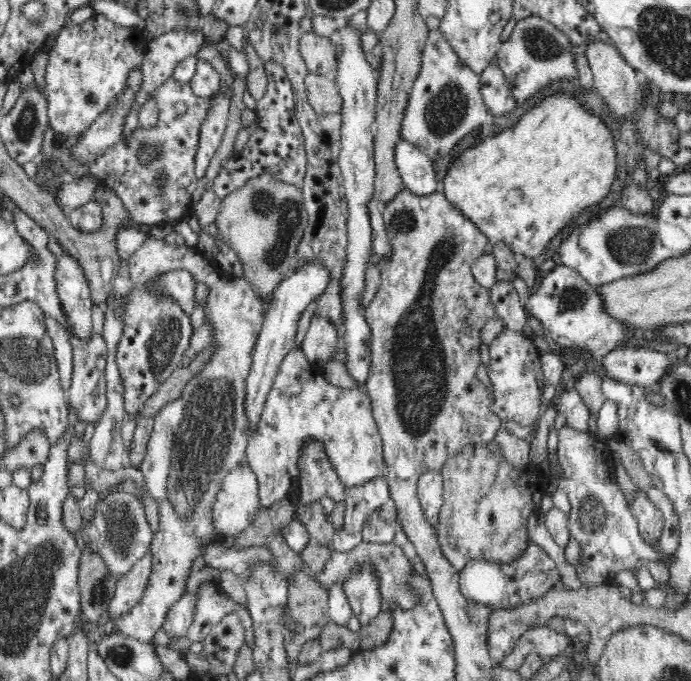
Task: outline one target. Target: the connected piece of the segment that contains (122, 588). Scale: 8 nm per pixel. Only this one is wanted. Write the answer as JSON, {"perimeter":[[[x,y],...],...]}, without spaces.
{"perimeter":[[[150,549],[146,553],[146,557],[143,557],[124,577],[117,580],[112,600],[107,606],[111,618],[120,618],[122,614],[130,612],[143,597],[154,566]]]}

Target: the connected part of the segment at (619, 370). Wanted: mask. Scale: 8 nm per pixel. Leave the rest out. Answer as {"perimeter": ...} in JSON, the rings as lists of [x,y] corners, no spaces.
{"perimeter":[[[648,347],[618,348],[602,358],[605,376],[642,388],[660,382],[674,364],[674,358]]]}

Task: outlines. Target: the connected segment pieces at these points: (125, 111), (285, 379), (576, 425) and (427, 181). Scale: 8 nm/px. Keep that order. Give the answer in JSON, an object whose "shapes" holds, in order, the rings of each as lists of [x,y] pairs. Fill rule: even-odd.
{"shapes":[[[[136,67],[128,74],[128,88],[117,94],[111,100],[110,106],[102,111],[94,122],[85,130],[80,144],[72,150],[72,154],[80,160],[92,160],[101,155],[107,147],[116,144],[122,138],[124,120],[132,110],[136,92],[140,90],[143,80],[141,67]]],[[[290,350],[278,367],[258,429],[248,437],[245,461],[256,473],[261,508],[270,508],[284,498],[298,498],[298,460],[302,456],[300,448],[306,440],[322,442],[335,473],[345,487],[361,485],[386,474],[383,442],[367,388],[362,385],[346,390],[334,386],[323,377],[320,369],[319,364],[304,357],[302,350]]],[[[575,388],[557,393],[552,402],[556,405],[558,414],[564,414],[568,428],[578,432],[588,432],[592,411],[588,410]]],[[[402,139],[394,148],[394,157],[405,188],[414,196],[428,196],[438,190],[433,161],[418,146]]]]}

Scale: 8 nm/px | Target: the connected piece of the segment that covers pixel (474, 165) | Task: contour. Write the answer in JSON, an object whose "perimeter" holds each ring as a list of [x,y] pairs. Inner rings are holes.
{"perimeter":[[[564,92],[551,94],[546,98],[538,101],[534,108],[526,110],[520,117],[520,122],[514,128],[508,128],[504,132],[498,134],[494,138],[486,136],[486,140],[481,140],[480,144],[472,146],[470,150],[462,152],[458,160],[454,160],[454,164],[450,166],[448,174],[444,176],[444,194],[452,206],[462,212],[463,216],[473,222],[488,238],[489,240],[504,243],[509,246],[514,253],[524,254],[525,257],[531,259],[540,256],[548,246],[548,242],[552,237],[556,236],[558,232],[570,221],[574,216],[580,214],[580,210],[592,205],[597,205],[609,193],[612,183],[615,181],[617,164],[616,164],[616,143],[614,143],[614,135],[612,129],[606,126],[606,122],[600,118],[598,113],[588,110],[580,100],[576,100],[574,95]]]}

